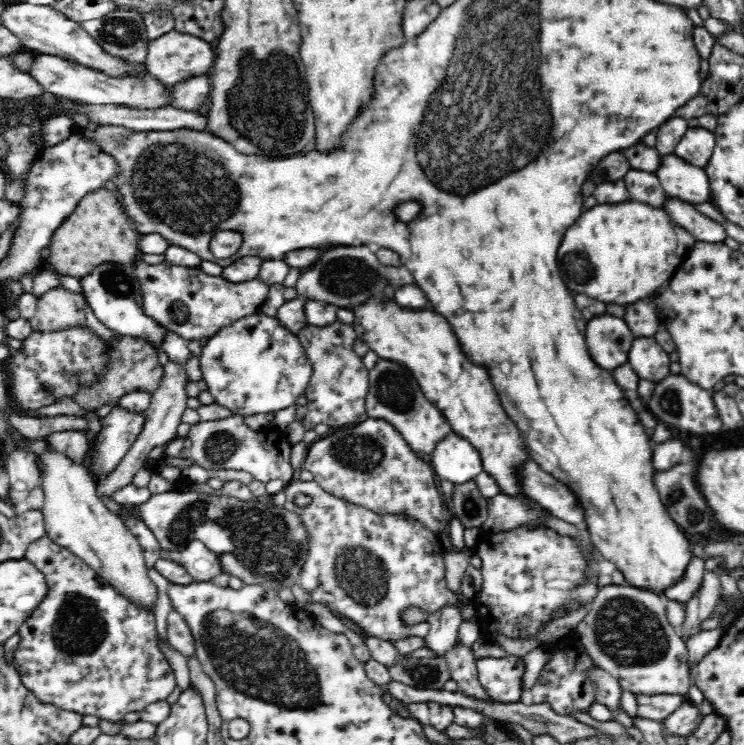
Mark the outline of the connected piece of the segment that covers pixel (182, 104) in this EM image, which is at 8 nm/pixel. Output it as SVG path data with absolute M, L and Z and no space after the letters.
M208 75L194 76L169 88L169 104L172 108L196 111L210 96L211 80Z

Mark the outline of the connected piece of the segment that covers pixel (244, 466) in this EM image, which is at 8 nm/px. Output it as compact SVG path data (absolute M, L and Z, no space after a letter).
M231 415L220 420L198 421L191 424L187 437L190 438L192 446L190 448L191 457L196 465L204 470L244 470L260 482L270 482L270 480L282 480L284 484L294 480L294 469L290 463L292 444L286 435L280 430L252 430L244 423L244 417Z

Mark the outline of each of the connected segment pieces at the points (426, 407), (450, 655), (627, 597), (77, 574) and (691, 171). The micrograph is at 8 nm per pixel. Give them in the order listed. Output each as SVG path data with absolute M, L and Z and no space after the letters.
M378 359L374 368L369 370L365 414L368 418L387 420L405 438L410 448L428 461L435 446L453 431L442 411L424 397L412 371L386 359Z
M458 640L445 652L444 657L451 679L458 684L458 691L477 700L488 701L488 703L494 701L486 695L486 690L480 684L476 659L470 647L462 645Z
M610 584L600 587L588 615L578 624L576 636L594 664L618 679L622 689L634 693L635 696L670 694L680 695L688 701L692 684L688 666L688 648L678 630L669 624L665 603L665 599L654 592L628 585Z
M47 534L27 546L24 559L44 574L48 595L20 626L21 639L13 658L23 684L40 701L81 715L92 714L102 720L118 722L128 712L144 710L158 700L166 700L174 692L176 679L158 647L152 611L121 596L87 563L56 544Z
M676 153L662 156L656 176L668 196L676 196L694 206L700 206L711 198L706 171L681 159Z

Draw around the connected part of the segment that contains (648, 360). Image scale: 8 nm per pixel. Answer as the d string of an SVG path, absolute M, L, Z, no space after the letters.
M640 337L632 341L627 362L641 379L657 383L670 374L669 354L655 337Z

